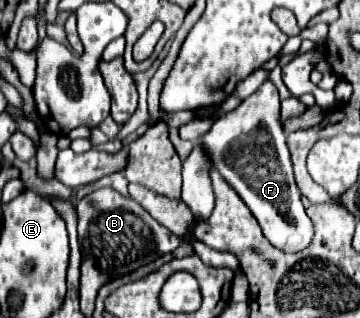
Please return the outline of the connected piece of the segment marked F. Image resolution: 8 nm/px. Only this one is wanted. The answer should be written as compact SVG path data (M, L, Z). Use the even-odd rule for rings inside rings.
M271 79L263 81L263 85L241 101L235 111L221 115L199 141L207 149L215 169L259 221L271 245L285 253L297 253L311 245L313 223L305 213L301 193L293 179L291 157L279 123L279 91Z

